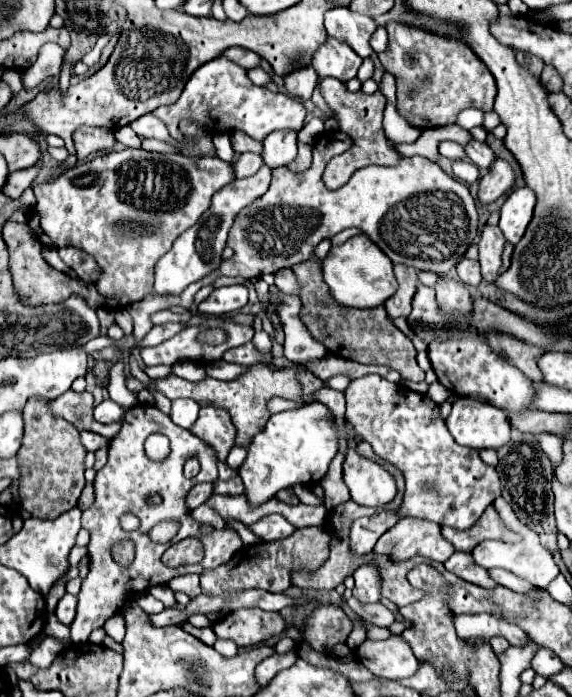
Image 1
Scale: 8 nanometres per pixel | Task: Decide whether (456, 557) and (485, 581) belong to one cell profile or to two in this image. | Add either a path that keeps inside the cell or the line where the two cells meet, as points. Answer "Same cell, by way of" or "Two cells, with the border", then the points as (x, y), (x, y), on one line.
Same cell, by way of (462, 573)

